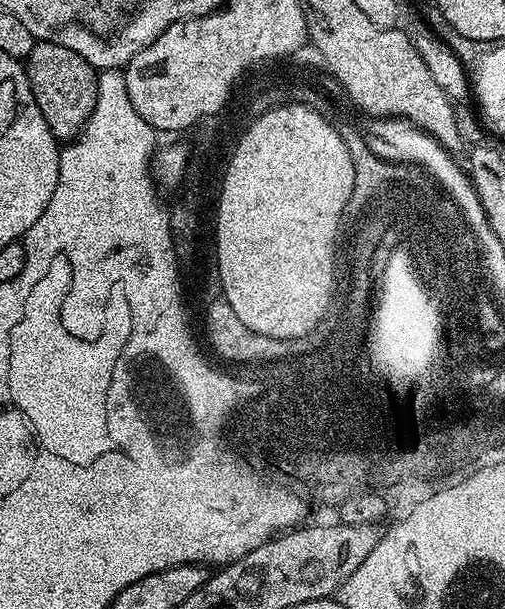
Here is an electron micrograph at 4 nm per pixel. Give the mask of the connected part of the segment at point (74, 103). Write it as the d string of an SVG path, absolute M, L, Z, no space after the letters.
M37 41L26 59L26 69L34 100L50 128L50 132L61 143L67 144L84 131L90 112L98 100L98 71L78 52L62 48L62 44Z

